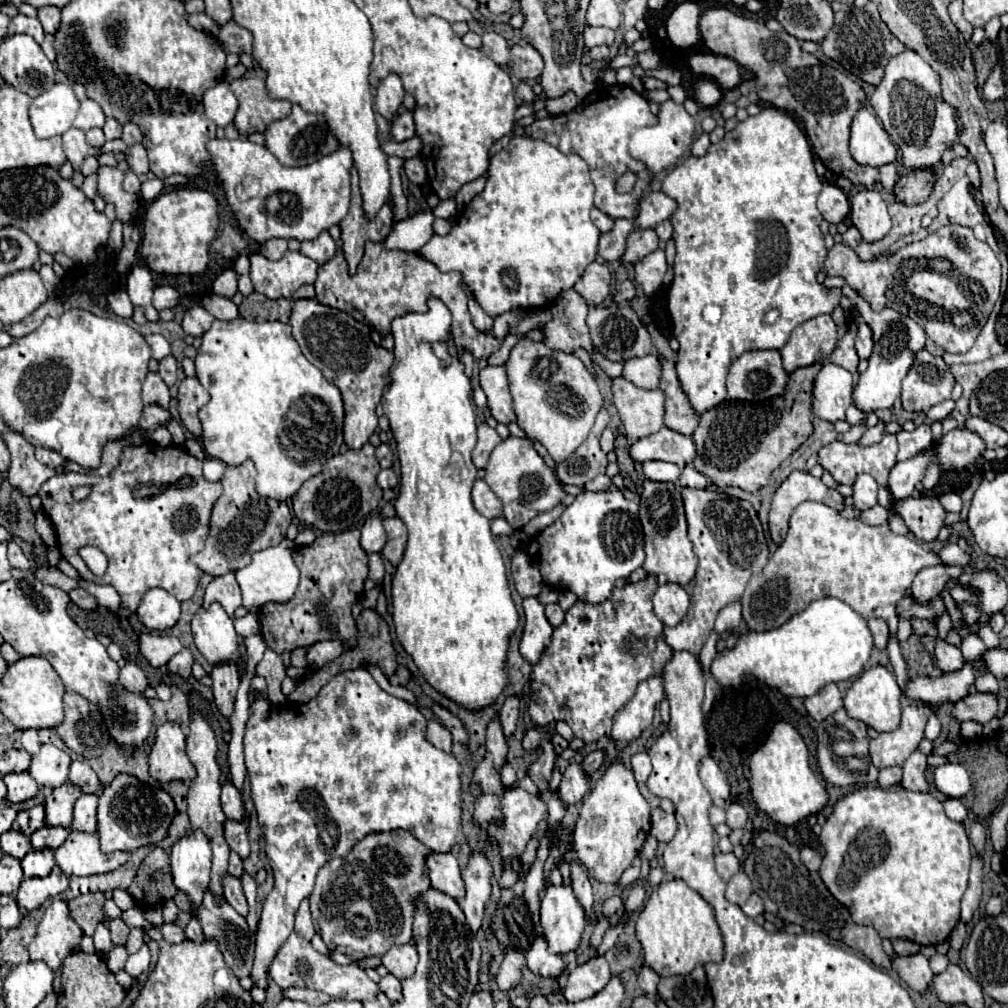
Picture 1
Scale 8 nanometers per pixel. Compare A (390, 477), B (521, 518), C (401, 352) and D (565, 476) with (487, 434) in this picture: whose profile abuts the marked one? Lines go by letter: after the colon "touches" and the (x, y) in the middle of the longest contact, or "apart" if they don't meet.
A: apart
B: touches (491, 453)
C: touches (473, 447)
D: apart

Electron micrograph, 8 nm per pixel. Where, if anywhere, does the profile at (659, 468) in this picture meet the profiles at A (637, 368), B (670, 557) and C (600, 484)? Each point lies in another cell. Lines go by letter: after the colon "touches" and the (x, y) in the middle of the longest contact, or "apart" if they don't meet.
A: apart
B: touches (660, 481)
C: apart

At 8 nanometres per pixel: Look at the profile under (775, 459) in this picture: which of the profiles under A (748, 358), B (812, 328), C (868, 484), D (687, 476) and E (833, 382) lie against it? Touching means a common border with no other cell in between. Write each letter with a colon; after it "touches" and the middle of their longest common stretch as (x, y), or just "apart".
A: touches (764, 400)
B: touches (806, 366)
C: apart
D: touches (702, 472)
E: touches (813, 389)

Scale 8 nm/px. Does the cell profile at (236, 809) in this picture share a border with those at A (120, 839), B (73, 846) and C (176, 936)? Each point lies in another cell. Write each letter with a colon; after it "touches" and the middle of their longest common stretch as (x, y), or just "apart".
A: apart
B: apart
C: apart

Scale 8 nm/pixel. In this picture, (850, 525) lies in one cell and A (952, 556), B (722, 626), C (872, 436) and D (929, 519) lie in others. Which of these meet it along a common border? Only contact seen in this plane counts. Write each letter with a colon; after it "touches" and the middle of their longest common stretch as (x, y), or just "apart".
A: touches (937, 557)
B: touches (741, 609)
C: apart
D: touches (918, 540)

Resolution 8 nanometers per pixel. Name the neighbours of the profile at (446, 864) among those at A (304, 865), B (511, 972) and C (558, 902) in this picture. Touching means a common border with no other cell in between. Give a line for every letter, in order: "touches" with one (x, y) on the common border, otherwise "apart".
A: touches (440, 852)
B: apart
C: apart

